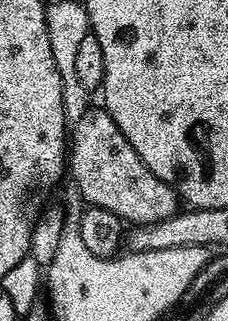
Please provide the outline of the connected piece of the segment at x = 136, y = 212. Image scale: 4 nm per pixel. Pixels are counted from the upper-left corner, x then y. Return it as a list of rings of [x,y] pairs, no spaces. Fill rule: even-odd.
[[[103,108],[88,109],[71,129],[70,182],[78,188],[83,201],[89,207],[97,206],[107,210],[107,212],[112,212],[124,224],[145,226],[146,224],[154,224],[167,218],[173,218],[178,213],[176,191],[172,189],[170,184],[158,180],[158,176],[154,176],[154,172],[150,172],[150,168],[146,168],[142,156],[138,156],[138,152],[134,152],[130,140],[126,140],[126,136],[122,136],[118,124],[114,124],[114,120],[109,116],[108,111]]]

